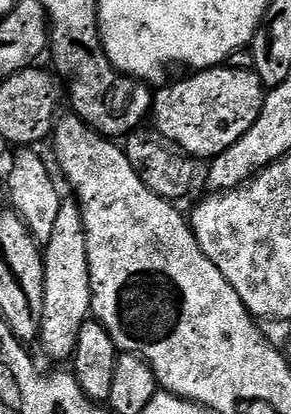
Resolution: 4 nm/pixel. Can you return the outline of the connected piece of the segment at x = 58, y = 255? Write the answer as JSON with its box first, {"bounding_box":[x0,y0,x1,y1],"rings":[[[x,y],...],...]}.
{"bounding_box":[38,200,91,363],"rings":[[[64,200],[61,212],[57,214],[57,224],[53,227],[53,235],[45,243],[45,252],[43,255],[43,311],[39,317],[39,335],[38,344],[43,344],[43,349],[52,357],[55,363],[63,363],[63,360],[70,358],[77,347],[77,335],[81,331],[83,324],[88,321],[91,313],[91,280],[89,279],[89,259],[87,258],[87,236],[85,235],[85,223],[83,222],[83,212],[79,210],[78,204],[74,200]]]}

